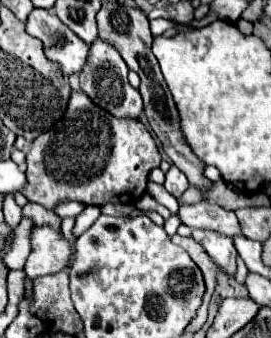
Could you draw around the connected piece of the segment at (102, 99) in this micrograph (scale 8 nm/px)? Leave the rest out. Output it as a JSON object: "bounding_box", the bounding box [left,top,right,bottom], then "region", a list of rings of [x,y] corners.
{"bounding_box":[79,38,143,118],"region":[[[97,38],[91,48],[89,48],[89,58],[85,68],[79,74],[81,80],[81,90],[103,110],[111,112],[113,116],[129,116],[129,118],[139,118],[139,114],[143,112],[143,100],[139,90],[135,90],[129,82],[127,82],[127,64],[123,62],[121,54],[105,40]]]}

